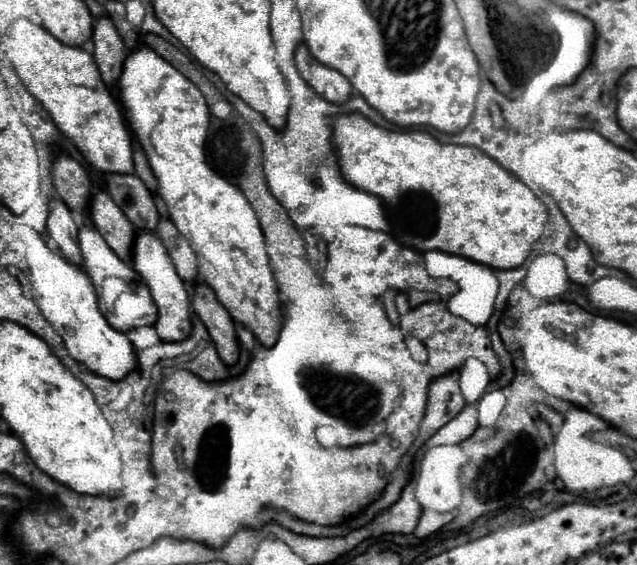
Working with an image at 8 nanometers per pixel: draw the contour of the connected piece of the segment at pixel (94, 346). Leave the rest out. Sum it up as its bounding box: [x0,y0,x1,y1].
[26,242,136,380]

